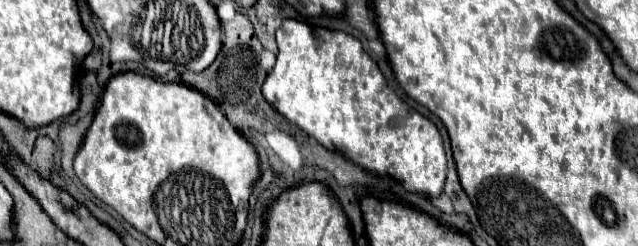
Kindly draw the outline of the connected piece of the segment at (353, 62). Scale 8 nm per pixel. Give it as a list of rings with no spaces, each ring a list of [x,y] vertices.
[[[288,18],[276,30],[276,42],[278,58],[266,76],[262,94],[288,122],[316,138],[324,148],[339,152],[364,170],[396,178],[408,192],[424,194],[428,198],[442,194],[448,166],[438,128],[426,116],[412,110],[388,86],[378,64],[364,52],[358,38],[340,30],[310,26],[306,22]]]

